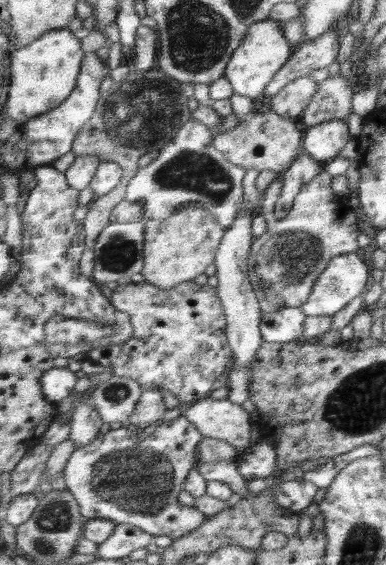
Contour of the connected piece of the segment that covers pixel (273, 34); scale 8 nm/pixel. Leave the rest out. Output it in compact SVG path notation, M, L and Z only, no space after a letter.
M273 18L259 21L249 29L241 46L236 50L232 62L228 66L226 77L233 83L237 94L249 96L253 99L265 96L265 89L273 78L288 65L289 60L296 53L298 46L291 46L285 37L285 24Z

